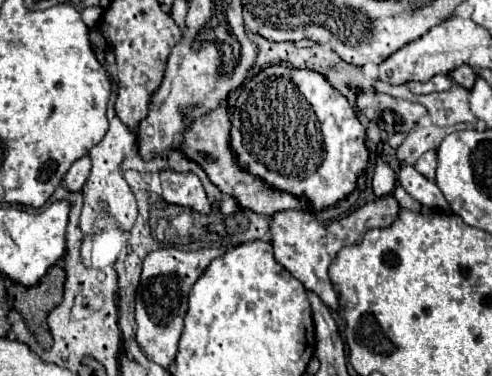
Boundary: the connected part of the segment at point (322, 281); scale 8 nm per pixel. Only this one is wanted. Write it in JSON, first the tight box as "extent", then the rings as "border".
{"extent":[270,194,400,312],"border":[[[388,194],[388,196],[376,198],[374,202],[364,204],[362,208],[354,210],[348,216],[344,216],[340,220],[332,220],[328,224],[320,224],[312,212],[302,212],[302,210],[278,212],[278,214],[272,216],[272,224],[270,224],[274,256],[294,278],[298,278],[304,284],[306,290],[316,292],[326,306],[340,312],[342,308],[338,304],[334,284],[330,282],[330,276],[328,276],[330,262],[336,258],[336,254],[344,246],[360,244],[362,236],[368,232],[368,228],[386,228],[386,226],[390,226],[394,222],[394,218],[398,216],[398,210],[400,210],[400,206],[398,206],[396,198],[392,194]]]}

